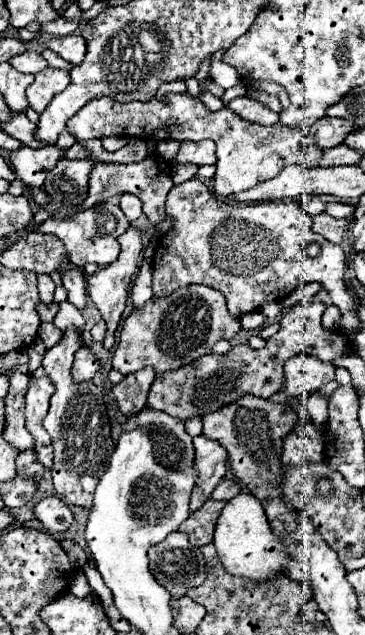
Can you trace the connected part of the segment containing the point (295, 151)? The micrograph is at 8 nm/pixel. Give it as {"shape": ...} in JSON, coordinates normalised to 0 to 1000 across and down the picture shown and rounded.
{"shape":[[[460,146],[460,162],[411,156],[411,159],[362,159],[323,162],[307,153],[268,153],[230,165],[203,184],[186,187],[186,206],[214,222],[279,219],[279,216],[373,216],[373,219],[482,219],[482,222],[553,222],[581,219],[597,231],[597,272],[586,279],[586,304],[592,307],[636,307],[696,294],[701,288],[734,285],[756,279],[784,260],[822,260],[833,266],[877,263],[882,238],[860,222],[860,213],[838,200],[789,200],[778,194],[756,194],[740,200],[685,194],[658,181],[636,178],[636,172],[608,169],[603,175],[570,175],[553,156],[510,146]]]}

